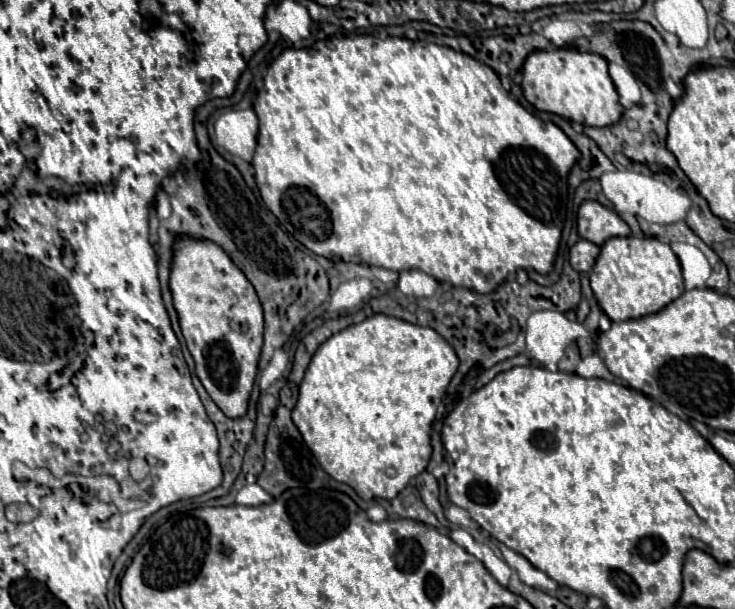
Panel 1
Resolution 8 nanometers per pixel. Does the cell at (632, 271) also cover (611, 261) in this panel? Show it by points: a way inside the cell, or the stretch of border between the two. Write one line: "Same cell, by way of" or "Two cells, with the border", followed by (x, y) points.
Same cell, by way of (623, 260), (622, 274), (616, 272)

